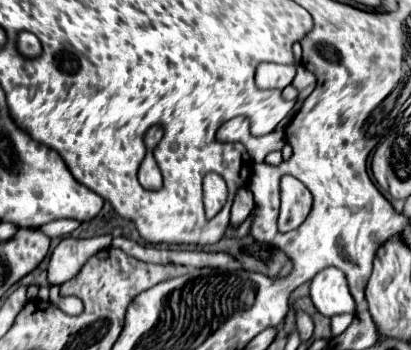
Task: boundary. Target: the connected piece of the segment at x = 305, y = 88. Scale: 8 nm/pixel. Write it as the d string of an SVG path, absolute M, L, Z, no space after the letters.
M298 66L292 86L298 90L298 98L306 100L312 94L312 90L316 88L316 76L312 72L308 72L304 66Z

